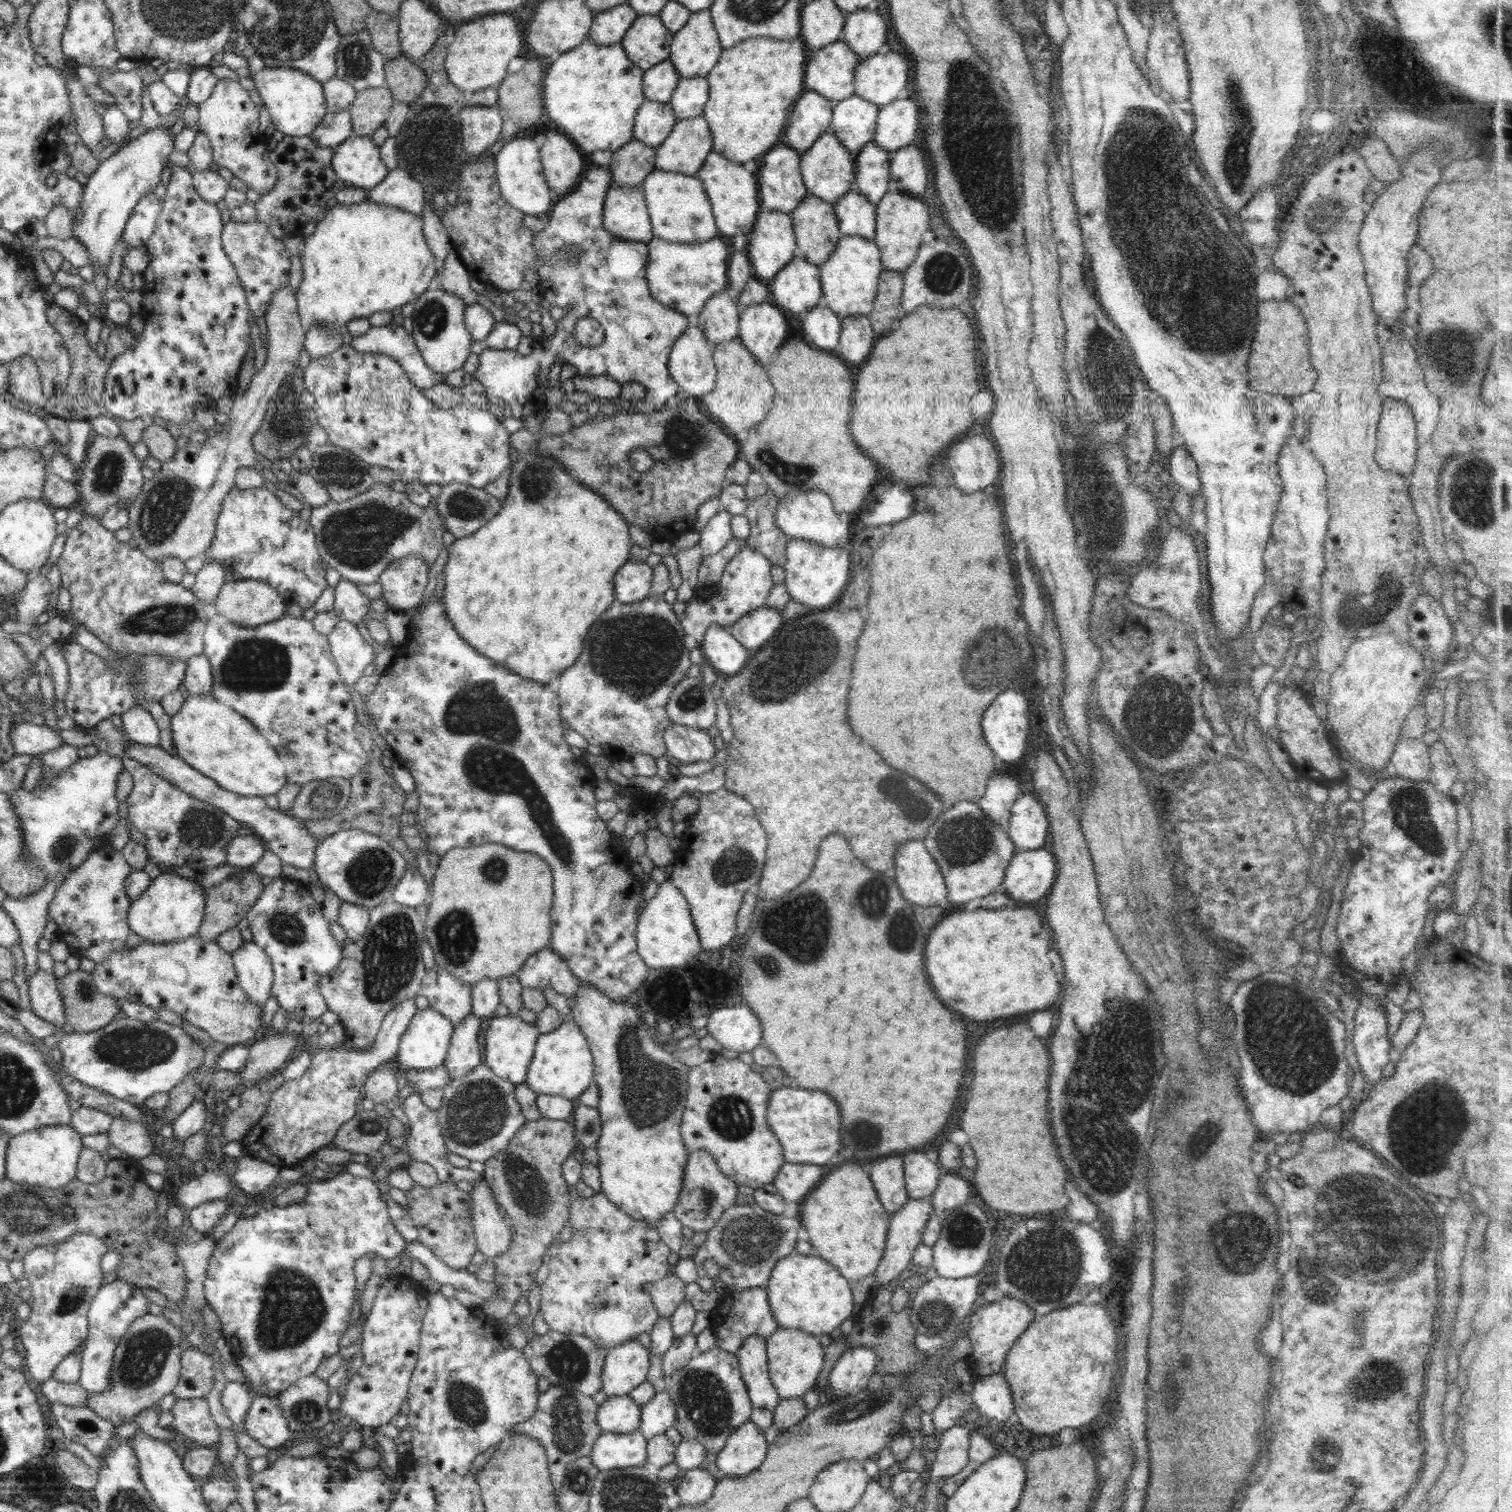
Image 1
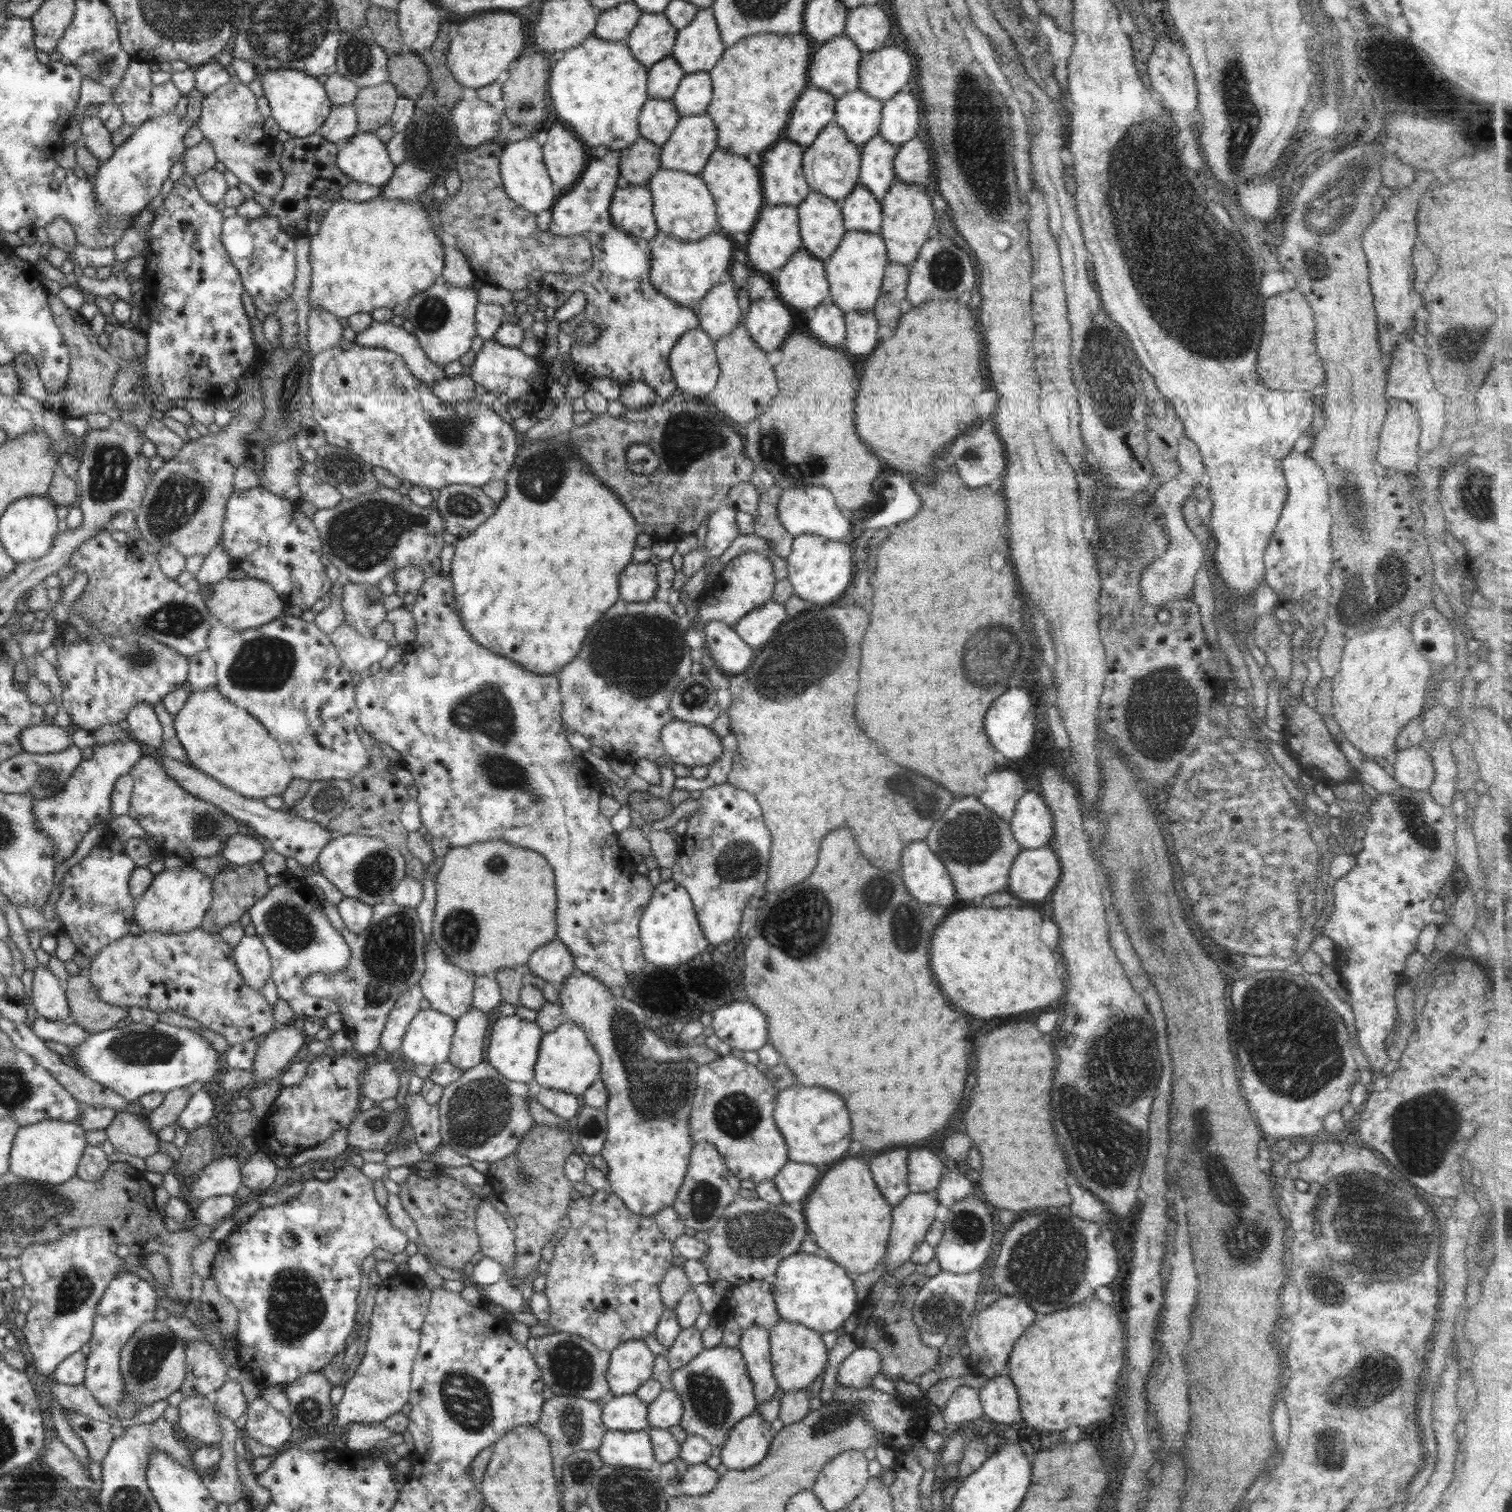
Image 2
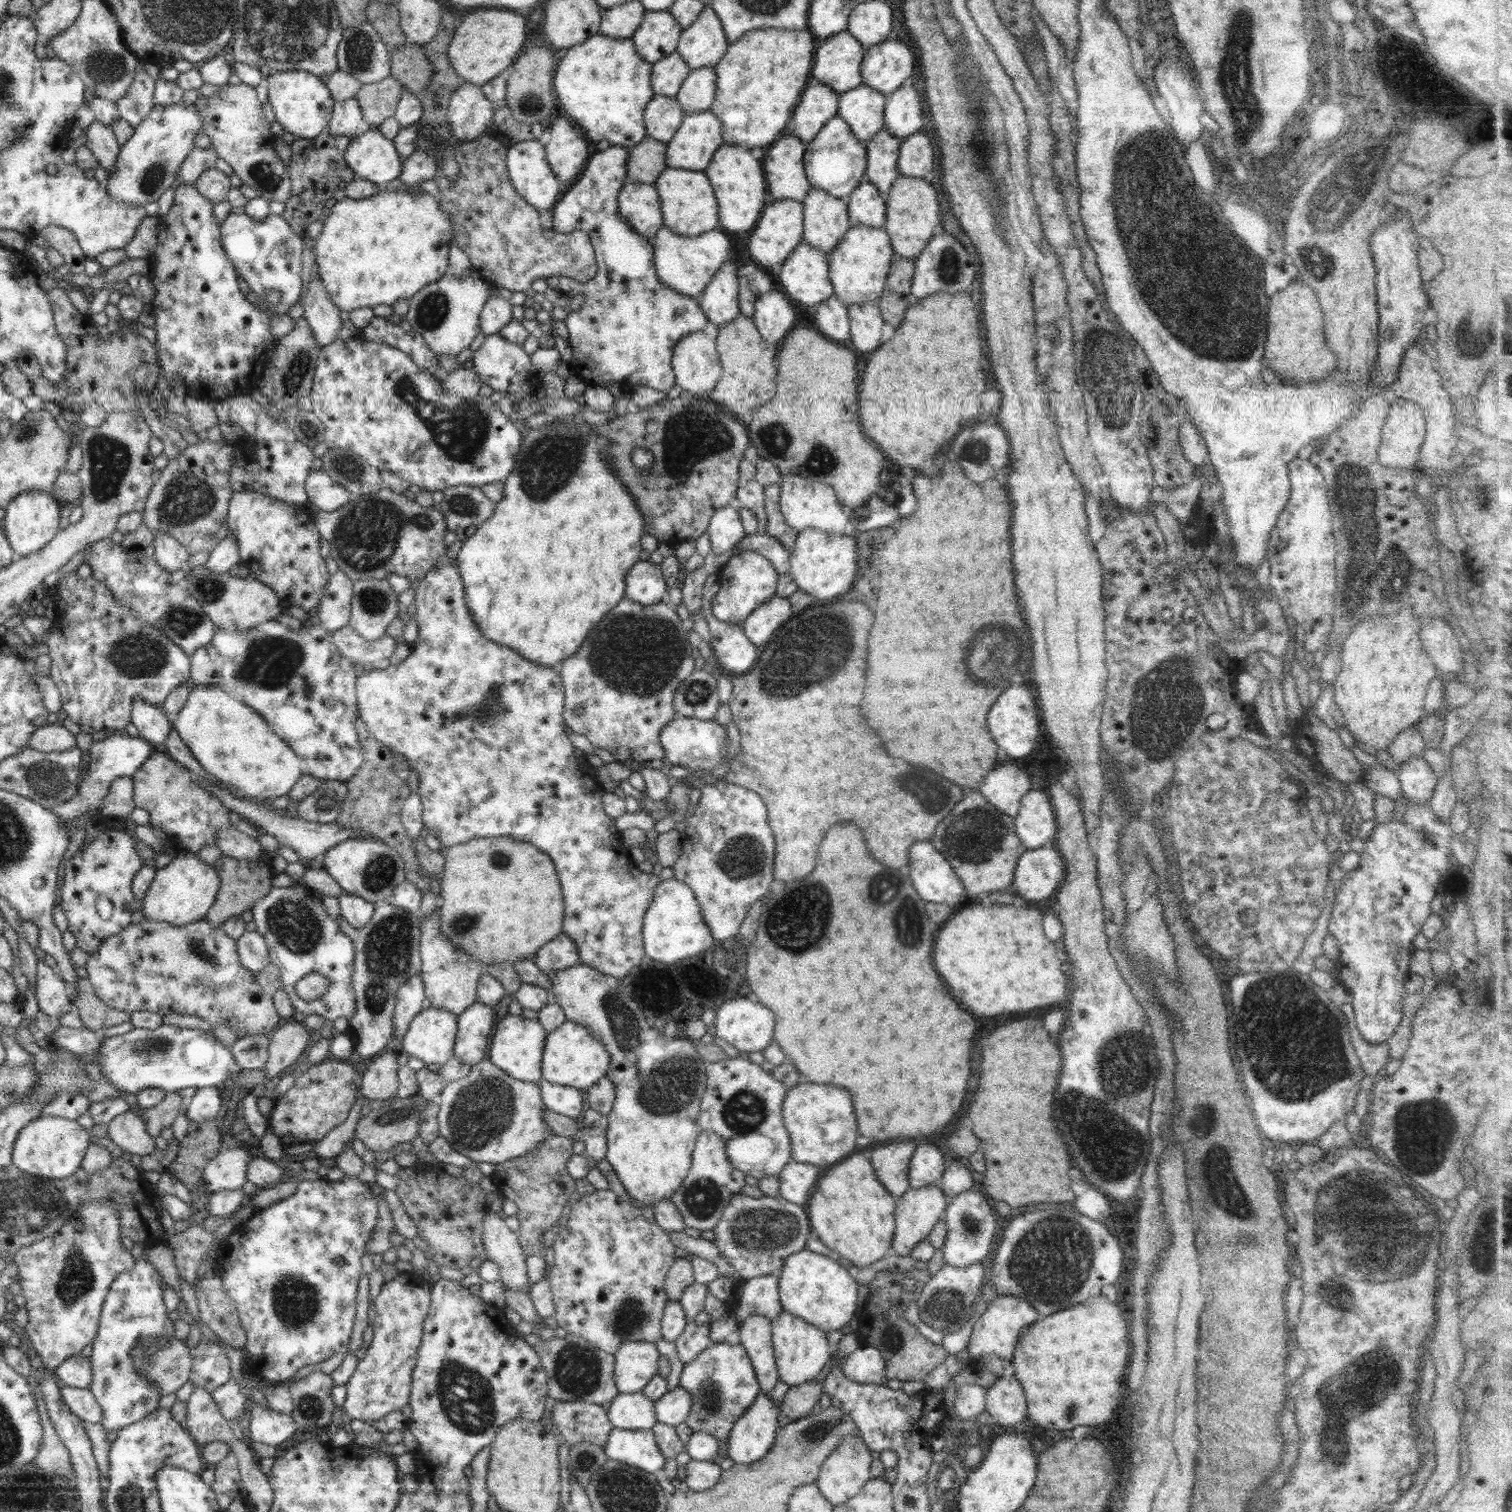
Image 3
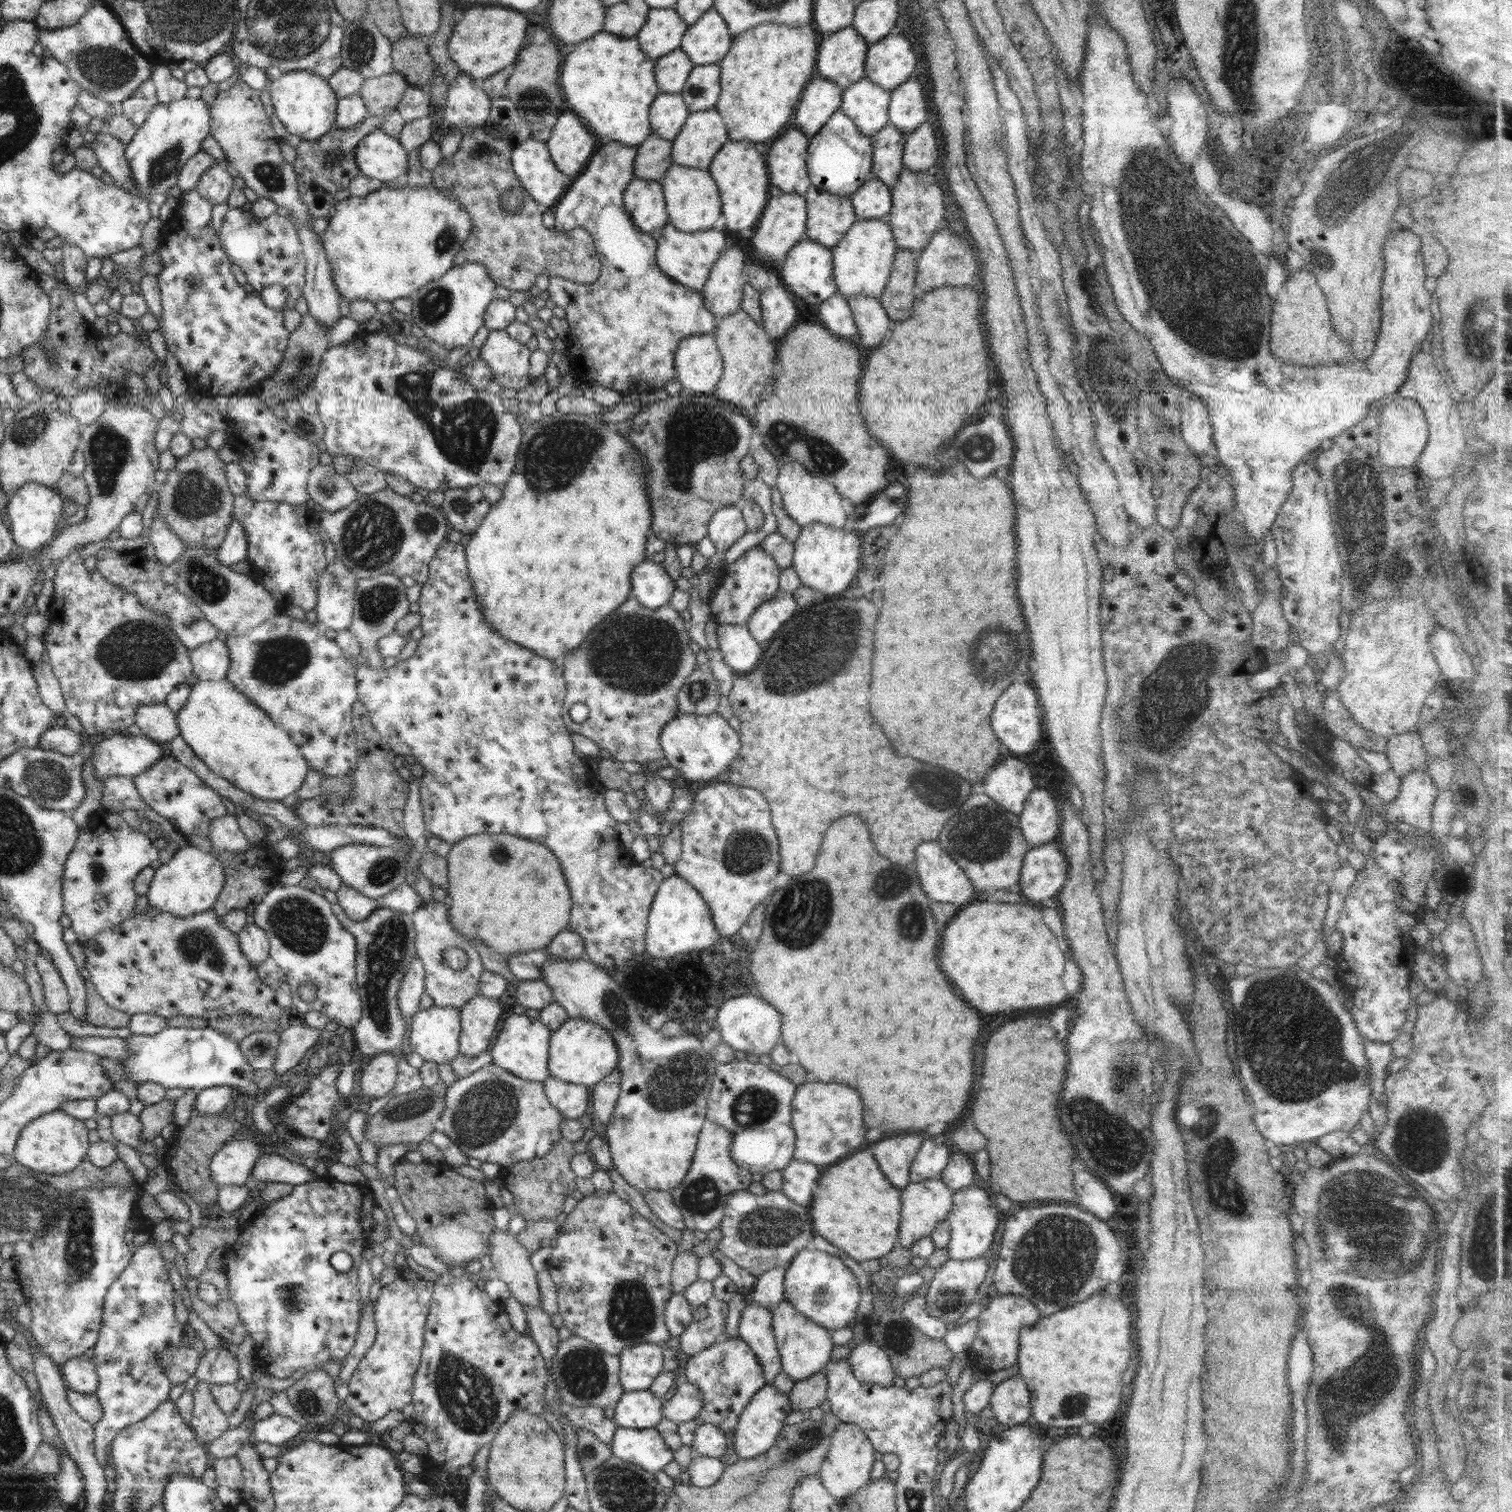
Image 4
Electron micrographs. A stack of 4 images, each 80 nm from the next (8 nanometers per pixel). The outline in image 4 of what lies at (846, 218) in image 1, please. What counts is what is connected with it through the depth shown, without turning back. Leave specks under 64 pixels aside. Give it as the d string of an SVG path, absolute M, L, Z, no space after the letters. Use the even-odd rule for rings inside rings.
M873 176L848 197L858 220L886 219L892 208L891 188Z

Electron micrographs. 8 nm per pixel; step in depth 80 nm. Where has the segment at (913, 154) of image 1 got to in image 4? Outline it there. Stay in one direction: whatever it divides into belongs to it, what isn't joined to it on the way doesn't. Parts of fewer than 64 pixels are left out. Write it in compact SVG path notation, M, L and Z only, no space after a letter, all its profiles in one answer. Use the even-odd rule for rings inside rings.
M929 120L906 134L902 157L903 168L914 172L934 170L940 160L935 136L937 128L937 124Z

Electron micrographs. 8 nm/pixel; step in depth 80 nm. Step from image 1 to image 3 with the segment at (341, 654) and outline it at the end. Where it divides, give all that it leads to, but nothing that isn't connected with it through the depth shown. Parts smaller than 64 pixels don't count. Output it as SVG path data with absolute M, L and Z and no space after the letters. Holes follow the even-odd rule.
M344 626L331 632L332 642L341 654L358 666L373 667L384 658L390 658L398 641L386 634L380 638L366 641L352 627Z

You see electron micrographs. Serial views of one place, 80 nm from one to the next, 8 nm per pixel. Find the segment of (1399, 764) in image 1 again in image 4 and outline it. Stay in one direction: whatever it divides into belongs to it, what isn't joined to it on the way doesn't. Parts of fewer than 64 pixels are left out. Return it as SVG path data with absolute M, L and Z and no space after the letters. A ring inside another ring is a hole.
M1427 771L1411 772L1401 778L1399 795L1392 806L1386 803L1382 816L1386 816L1394 824L1402 821L1422 832L1432 832L1431 808L1438 791Z

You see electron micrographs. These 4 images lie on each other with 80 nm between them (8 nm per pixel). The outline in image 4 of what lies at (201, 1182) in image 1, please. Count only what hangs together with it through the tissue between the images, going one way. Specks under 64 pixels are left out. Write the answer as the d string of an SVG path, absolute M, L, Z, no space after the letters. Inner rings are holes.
M252 1140L225 1143L218 1152L214 1153L209 1164L213 1181L219 1186L245 1184L260 1154L262 1154L260 1147Z

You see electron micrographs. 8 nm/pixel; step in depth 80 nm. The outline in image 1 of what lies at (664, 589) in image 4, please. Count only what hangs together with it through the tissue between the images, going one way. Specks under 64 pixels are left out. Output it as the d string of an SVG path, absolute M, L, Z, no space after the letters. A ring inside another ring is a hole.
M629 560L615 572L613 583L616 601L629 604L649 596L653 569L644 561Z

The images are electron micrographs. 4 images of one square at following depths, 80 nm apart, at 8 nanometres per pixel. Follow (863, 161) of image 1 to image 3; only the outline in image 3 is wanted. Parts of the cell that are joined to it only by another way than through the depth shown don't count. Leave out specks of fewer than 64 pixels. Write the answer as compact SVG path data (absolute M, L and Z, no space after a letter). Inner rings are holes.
M886 128L864 142L867 150L865 180L875 184L883 198L887 198L892 183L900 175L897 162L901 142L902 139L890 134Z

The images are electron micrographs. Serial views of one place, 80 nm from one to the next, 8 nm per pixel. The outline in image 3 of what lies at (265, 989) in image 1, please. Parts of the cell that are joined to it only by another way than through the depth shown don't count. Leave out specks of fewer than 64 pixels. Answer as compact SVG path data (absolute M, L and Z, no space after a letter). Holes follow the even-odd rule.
M244 931L244 934L236 940L238 957L244 969L256 976L269 964L268 946L264 937L258 931Z

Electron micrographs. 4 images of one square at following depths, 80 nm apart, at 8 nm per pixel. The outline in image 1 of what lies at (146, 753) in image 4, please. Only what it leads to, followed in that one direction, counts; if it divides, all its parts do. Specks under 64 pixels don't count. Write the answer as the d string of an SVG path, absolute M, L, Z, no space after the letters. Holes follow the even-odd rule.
M99 752L92 757L85 757L85 758L79 758L76 760L74 764L72 764L71 767L68 767L64 772L60 773L58 776L52 777L47 783L44 781L39 781L37 786L34 788L34 790L26 791L24 790L23 786L18 787L16 790L13 790L12 792L9 792L9 797L11 800L11 803L14 805L15 813L18 817L19 826L21 826L21 830L23 830L23 841L25 842L25 856L27 856L27 860L31 862L31 864L35 864L43 874L47 874L47 876L50 876L48 880L52 879L54 876L58 876L59 874L65 874L68 870L71 870L72 868L78 868L87 858L88 855L95 850L93 847L93 844L96 841L95 838L100 838L100 836L105 836L105 842L107 841L109 832L116 828L117 820L119 818L118 816L118 805L119 800L116 796L117 791L117 776L124 770L123 768L123 758L119 756L110 756L109 753L106 752Z

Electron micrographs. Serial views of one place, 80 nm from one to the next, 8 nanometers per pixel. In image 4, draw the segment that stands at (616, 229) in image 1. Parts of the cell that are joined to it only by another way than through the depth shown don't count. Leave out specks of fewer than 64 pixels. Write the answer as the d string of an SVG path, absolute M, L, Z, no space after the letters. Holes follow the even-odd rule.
M633 178L624 189L623 201L634 224L646 234L656 234L669 223L659 181Z

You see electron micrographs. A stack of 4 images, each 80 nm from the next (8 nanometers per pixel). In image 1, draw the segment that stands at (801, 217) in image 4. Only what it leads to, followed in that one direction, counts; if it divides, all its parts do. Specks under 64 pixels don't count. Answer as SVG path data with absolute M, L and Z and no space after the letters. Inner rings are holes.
M760 210L752 230L746 233L745 236L747 237L745 251L749 256L753 276L764 283L771 282L776 273L789 264L797 249L793 220L791 213L788 212Z

